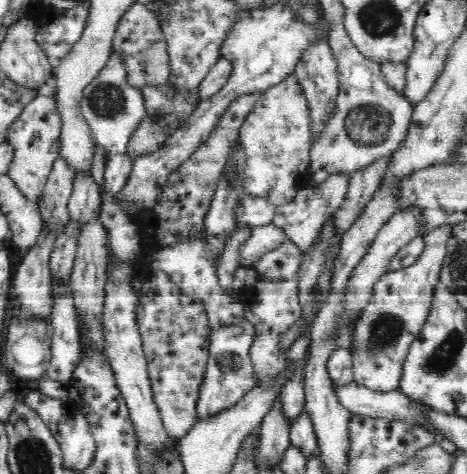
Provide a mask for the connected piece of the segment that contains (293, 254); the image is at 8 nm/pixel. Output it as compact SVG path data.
M286 240L277 249L263 254L251 267L258 273L258 279L265 281L296 280L302 265L301 250Z

